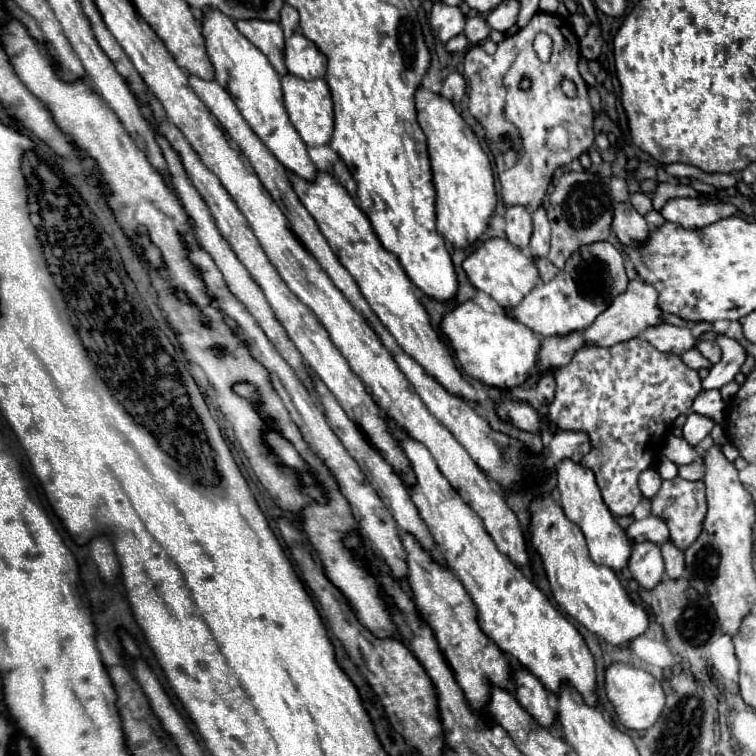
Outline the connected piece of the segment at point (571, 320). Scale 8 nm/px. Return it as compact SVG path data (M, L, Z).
M606 240L592 242L592 246L580 246L580 250L572 252L564 270L560 270L548 284L538 284L514 308L514 316L540 338L568 336L592 326L592 322L612 304L612 298L624 294L628 282L622 252Z

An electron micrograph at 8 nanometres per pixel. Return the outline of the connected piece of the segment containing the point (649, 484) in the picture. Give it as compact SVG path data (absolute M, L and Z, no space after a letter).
M644 470L638 478L638 484L640 484L644 498L654 498L662 486L662 478L656 470Z

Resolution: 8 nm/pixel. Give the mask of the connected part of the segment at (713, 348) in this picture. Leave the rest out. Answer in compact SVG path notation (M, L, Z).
M702 340L702 342L698 342L698 346L696 346L712 364L716 364L718 360L720 360L720 346L716 344L716 340Z

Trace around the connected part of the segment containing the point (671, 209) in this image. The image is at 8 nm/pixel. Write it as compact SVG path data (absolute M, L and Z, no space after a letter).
M672 198L664 204L660 214L664 220L674 222L682 228L694 230L694 228L704 228L708 224L714 224L722 218L728 218L736 214L738 208L730 202L706 202L700 198Z

